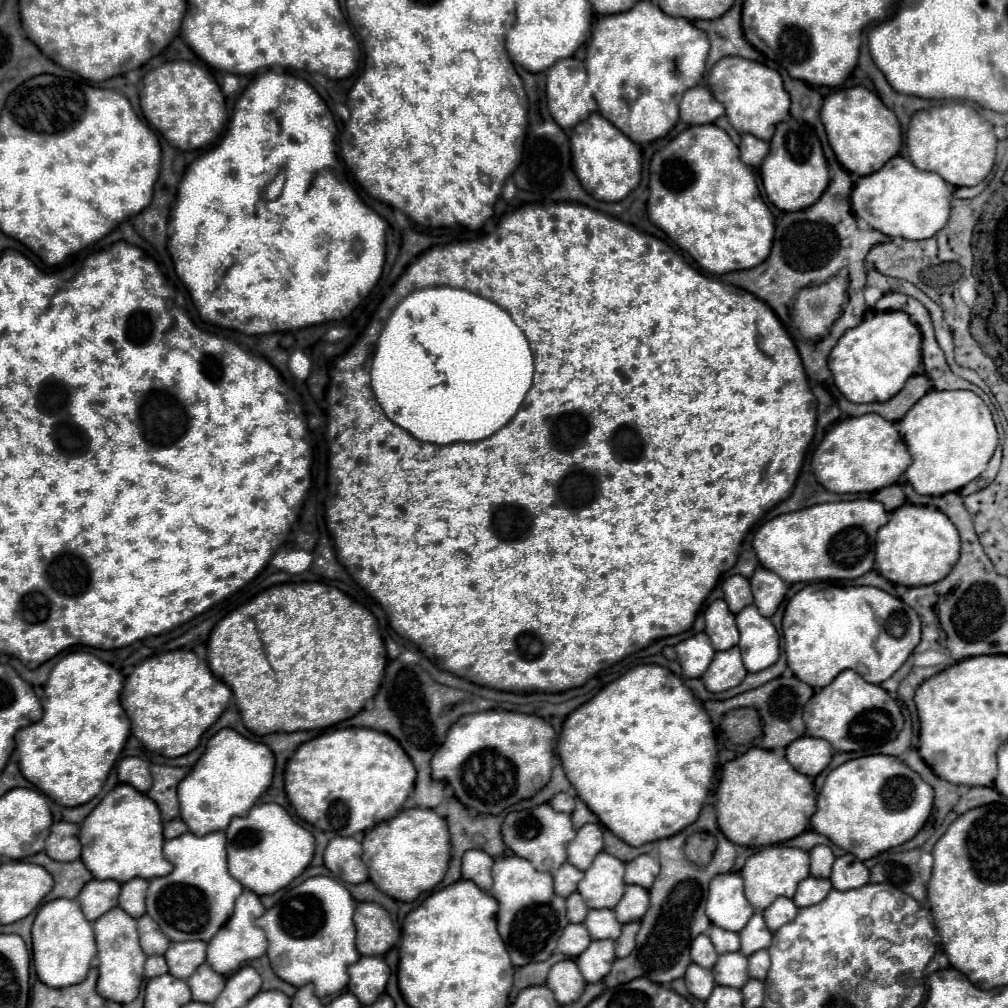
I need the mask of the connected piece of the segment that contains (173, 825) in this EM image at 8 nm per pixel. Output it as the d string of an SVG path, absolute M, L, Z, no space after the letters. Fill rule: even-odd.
M172 819L168 823L164 823L164 839L174 839L174 837L180 837L182 833L186 833L188 827L182 819Z

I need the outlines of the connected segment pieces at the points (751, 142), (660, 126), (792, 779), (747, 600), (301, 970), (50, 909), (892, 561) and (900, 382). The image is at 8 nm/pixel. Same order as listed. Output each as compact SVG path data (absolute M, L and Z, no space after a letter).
M742 135L742 143L740 143L740 153L742 153L742 161L754 169L758 169L764 161L764 157L768 155L768 143L754 137L754 135Z
M640 1L636 7L624 13L600 17L594 25L592 39L586 53L586 71L588 71L588 89L592 91L600 113L620 127L634 143L650 143L668 135L668 131L678 121L678 103L680 95L688 87L698 85L704 75L708 57L708 37L688 19L672 19L664 15L660 7L652 1Z
M752 747L744 755L724 765L722 779L716 791L716 815L718 815L718 827L728 841L736 845L744 845L744 847L766 847L766 845L784 843L804 833L814 813L816 813L816 791L814 791L812 779L798 773L786 761L784 755L778 755L776 751Z
M732 575L724 579L722 591L724 591L724 601L728 603L732 613L740 613L746 605L752 603L752 591L748 587L748 579L742 575Z
M310 877L288 889L284 897L256 921L268 935L268 959L274 973L294 987L312 981L318 997L340 993L348 985L348 967L360 959L354 943L354 907L356 901L348 889L332 877Z
M54 899L40 907L32 925L32 957L34 957L34 969L38 979L52 989L70 987L86 979L90 971L90 963L96 957L96 941L94 941L92 923L84 919L84 913L80 911L80 903L76 899Z
M906 503L890 513L890 521L880 527L875 542L874 571L892 583L918 587L942 581L960 557L960 535L952 521L934 507Z
M882 311L882 313L872 313L868 317L864 317L864 321L854 327L852 331L846 331L840 341L836 343L836 347L832 349L830 357L828 357L828 369L832 371L834 383L840 389L840 393L852 401L852 403L884 403L888 399L892 399L906 383L908 377L912 377L918 369L918 365L922 363L920 357L920 343L922 343L922 333L920 329L908 319L908 315L900 313L900 311Z

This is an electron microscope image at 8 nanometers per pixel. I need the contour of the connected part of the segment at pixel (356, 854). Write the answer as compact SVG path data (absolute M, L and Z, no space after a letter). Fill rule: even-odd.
M334 837L324 851L324 865L346 883L368 881L368 869L362 861L362 845L354 837Z

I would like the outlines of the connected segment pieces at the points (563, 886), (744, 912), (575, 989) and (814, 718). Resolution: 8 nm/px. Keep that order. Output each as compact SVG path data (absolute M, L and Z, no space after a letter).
M564 863L560 869L556 869L554 873L554 891L560 895L560 897L568 897L576 891L580 879L584 877L584 873L576 867L572 867L570 863Z
M738 873L716 875L710 883L706 915L716 927L740 931L754 915L754 907L744 897L744 883Z
M564 959L550 969L546 987L552 989L554 999L558 1001L558 1005L572 1005L584 993L586 981L578 971L576 961L574 959Z
M842 671L830 685L818 689L804 705L806 735L826 739L836 751L874 751L886 741L894 741L902 731L904 717L896 699L880 685L864 681L856 671Z

